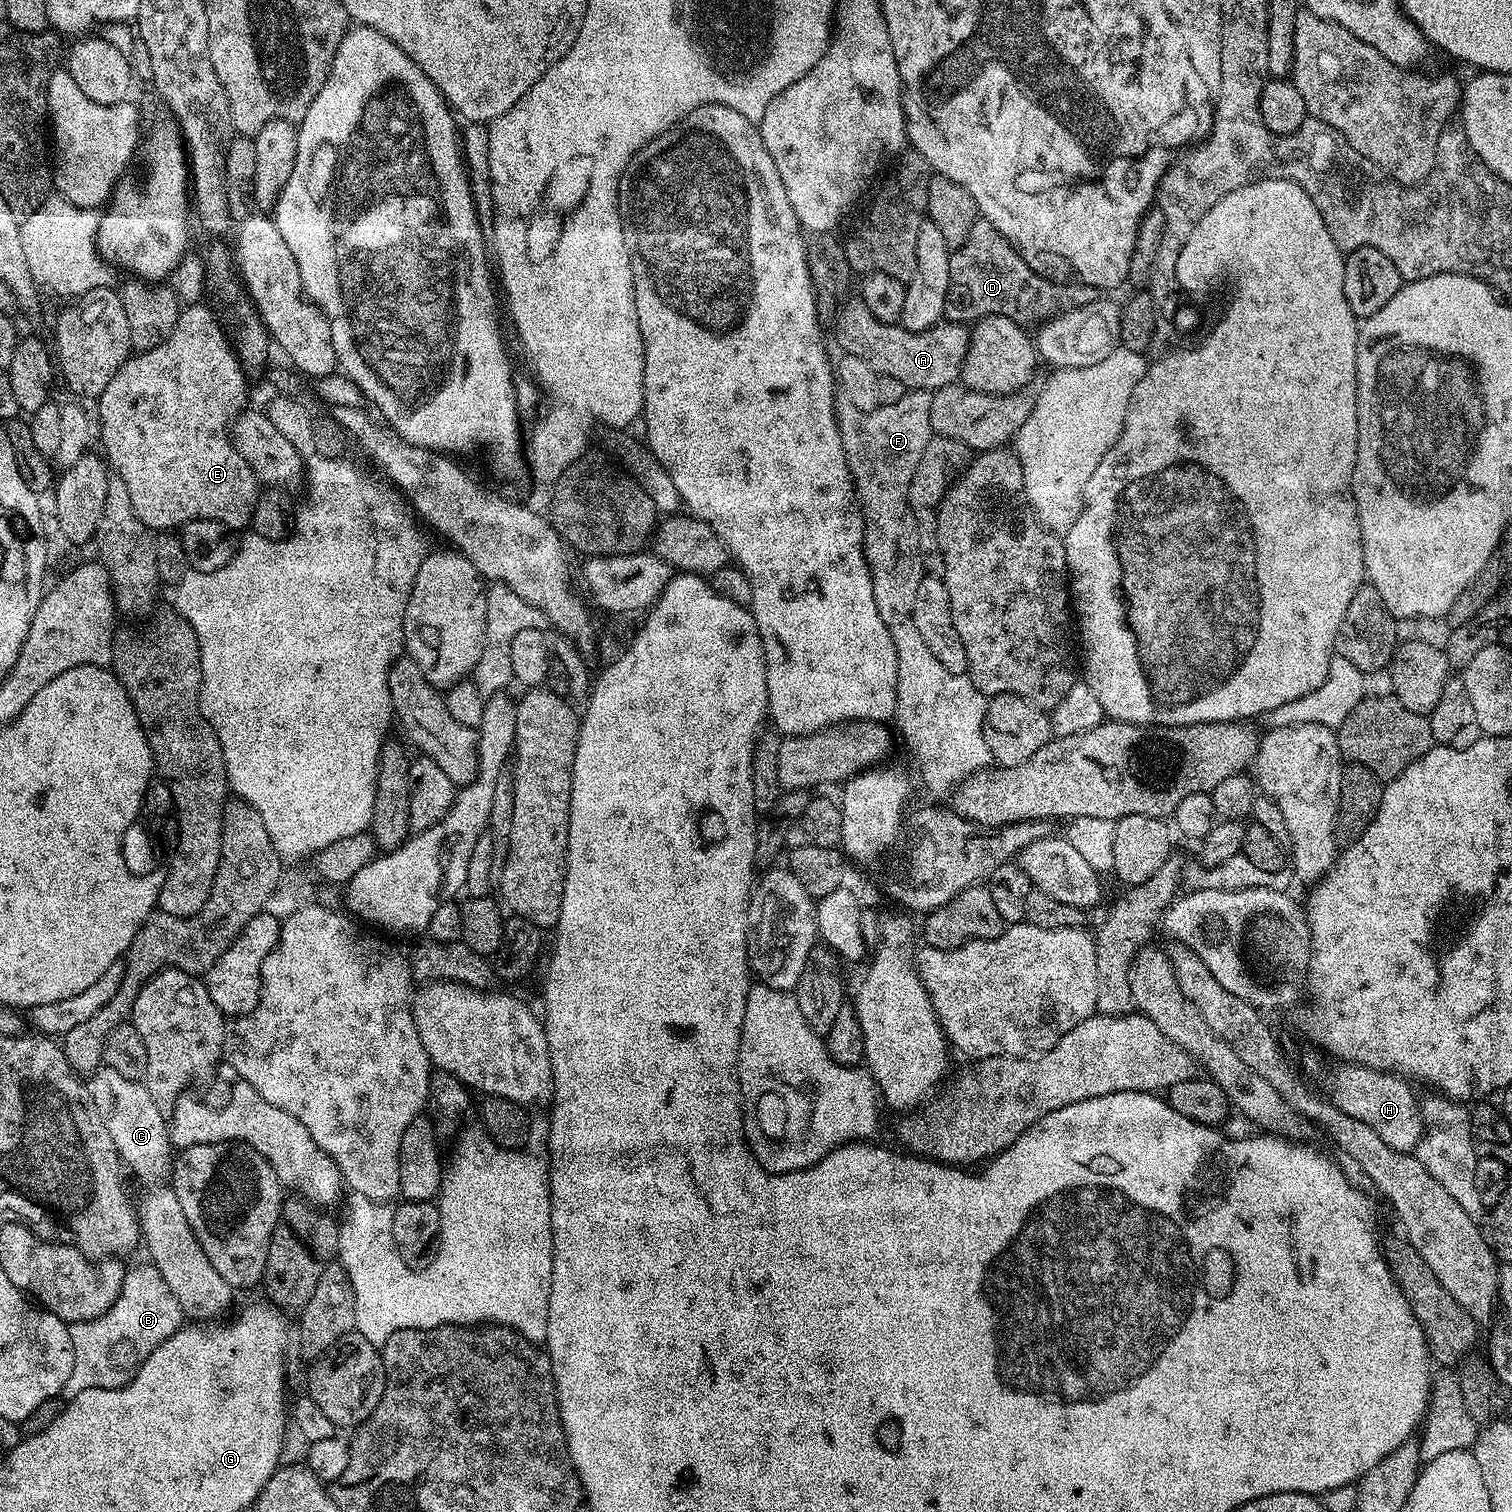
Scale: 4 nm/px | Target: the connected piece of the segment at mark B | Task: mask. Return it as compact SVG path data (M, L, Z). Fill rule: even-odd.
M143 1263L125 1271L122 1290L106 1314L71 1325L74 1370L70 1370L70 1378L66 1378L65 1397L77 1396L91 1388L123 1388L142 1362L185 1323L182 1306L170 1292L166 1278L152 1263Z

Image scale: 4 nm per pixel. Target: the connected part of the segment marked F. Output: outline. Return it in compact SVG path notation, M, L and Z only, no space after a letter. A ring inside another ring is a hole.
M908 390L902 398L898 398L896 404L885 404L869 412L858 410L858 406L849 400L840 398L836 401L838 430L842 434L842 446L846 450L852 483L856 485L858 507L864 513L864 557L872 579L874 606L878 606L882 622L889 626L911 617L914 597L918 595L918 582L922 582L926 575L918 546L918 526L908 509L908 491L914 470L922 458L922 450L926 450L934 435L930 424L931 398L931 391Z

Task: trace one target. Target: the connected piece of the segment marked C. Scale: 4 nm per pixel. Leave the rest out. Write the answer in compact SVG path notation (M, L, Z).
M102 1066L91 1075L89 1092L114 1141L121 1161L142 1178L167 1177L174 1162L171 1129L160 1110L161 1103L151 1097L143 1081L123 1077L118 1070Z

